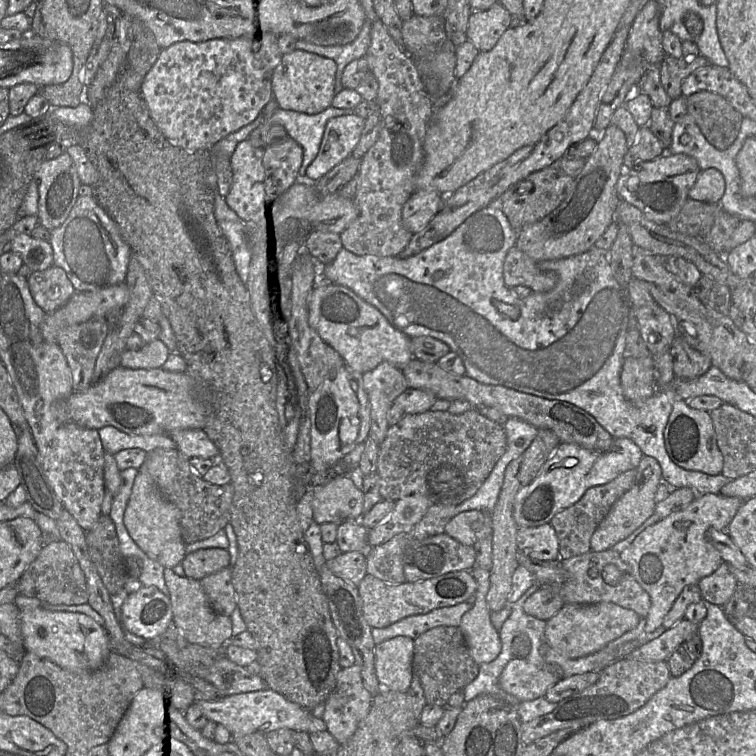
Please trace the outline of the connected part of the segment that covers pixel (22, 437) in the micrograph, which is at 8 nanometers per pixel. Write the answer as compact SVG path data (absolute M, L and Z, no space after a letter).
M29 425L28 429L19 428L14 466L25 490L26 501L37 512L57 520L64 511L64 506L46 476L42 456L38 452Z

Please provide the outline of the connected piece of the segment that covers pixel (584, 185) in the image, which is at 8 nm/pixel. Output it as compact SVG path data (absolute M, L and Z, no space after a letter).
M611 124L603 132L596 131L595 140L598 142L596 149L586 159L581 172L574 177L564 201L542 220L526 225L518 231L516 247L536 262L575 256L594 248L595 242L608 226L615 222L615 210L620 199L617 193L617 182L623 172L624 156L628 149L626 137L621 129Z

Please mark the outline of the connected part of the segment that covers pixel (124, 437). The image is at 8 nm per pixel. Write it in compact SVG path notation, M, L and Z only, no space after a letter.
M104 426L98 433L105 452L115 454L120 450L141 448L150 452L156 448L176 449L176 443L169 434L131 435L113 426Z

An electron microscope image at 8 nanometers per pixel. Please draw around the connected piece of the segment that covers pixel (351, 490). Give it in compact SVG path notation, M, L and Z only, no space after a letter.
M337 476L324 485L313 487L313 520L318 525L344 520L360 520L363 492L347 476Z

